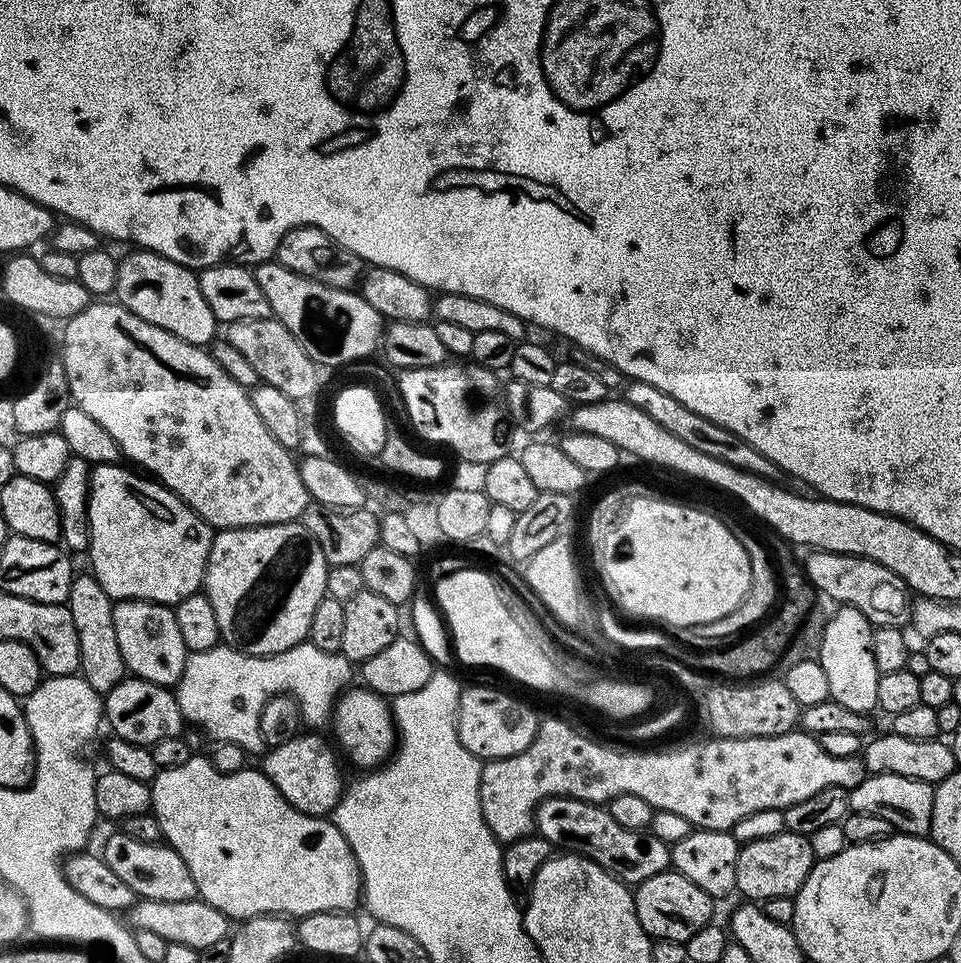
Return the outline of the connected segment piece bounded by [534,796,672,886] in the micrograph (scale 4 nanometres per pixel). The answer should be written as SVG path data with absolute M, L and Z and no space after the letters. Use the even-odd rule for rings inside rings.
M551 796L537 806L534 828L546 838L553 849L568 854L579 854L602 866L610 875L617 876L623 884L635 886L672 868L672 850L662 838L654 838L651 831L626 830L610 818L607 807L591 804L569 796Z

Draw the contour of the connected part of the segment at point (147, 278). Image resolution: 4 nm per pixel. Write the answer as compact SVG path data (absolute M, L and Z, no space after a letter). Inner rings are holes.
M132 250L128 257L123 257L120 260L114 296L120 305L126 310L130 310L130 314L142 318L142 322L150 322L154 326L182 338L182 342L208 346L217 339L218 321L214 318L214 310L210 310L210 306L206 306L206 298L202 298L197 273L193 269L182 266L165 256L160 256L156 252Z

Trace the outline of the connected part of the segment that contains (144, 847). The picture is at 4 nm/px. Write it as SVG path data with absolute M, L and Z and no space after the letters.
M116 830L105 842L102 857L106 866L110 866L136 892L137 897L158 902L182 902L197 895L194 878L190 878L186 862L182 862L182 858L167 843L138 842L138 838L130 838L122 830Z

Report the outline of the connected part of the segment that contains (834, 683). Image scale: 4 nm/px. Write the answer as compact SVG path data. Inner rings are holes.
M840 606L835 610L837 612L829 618L820 636L818 653L822 670L826 670L826 682L830 685L830 698L850 710L868 714L878 702L878 678L881 674L872 653L874 625L853 608Z

